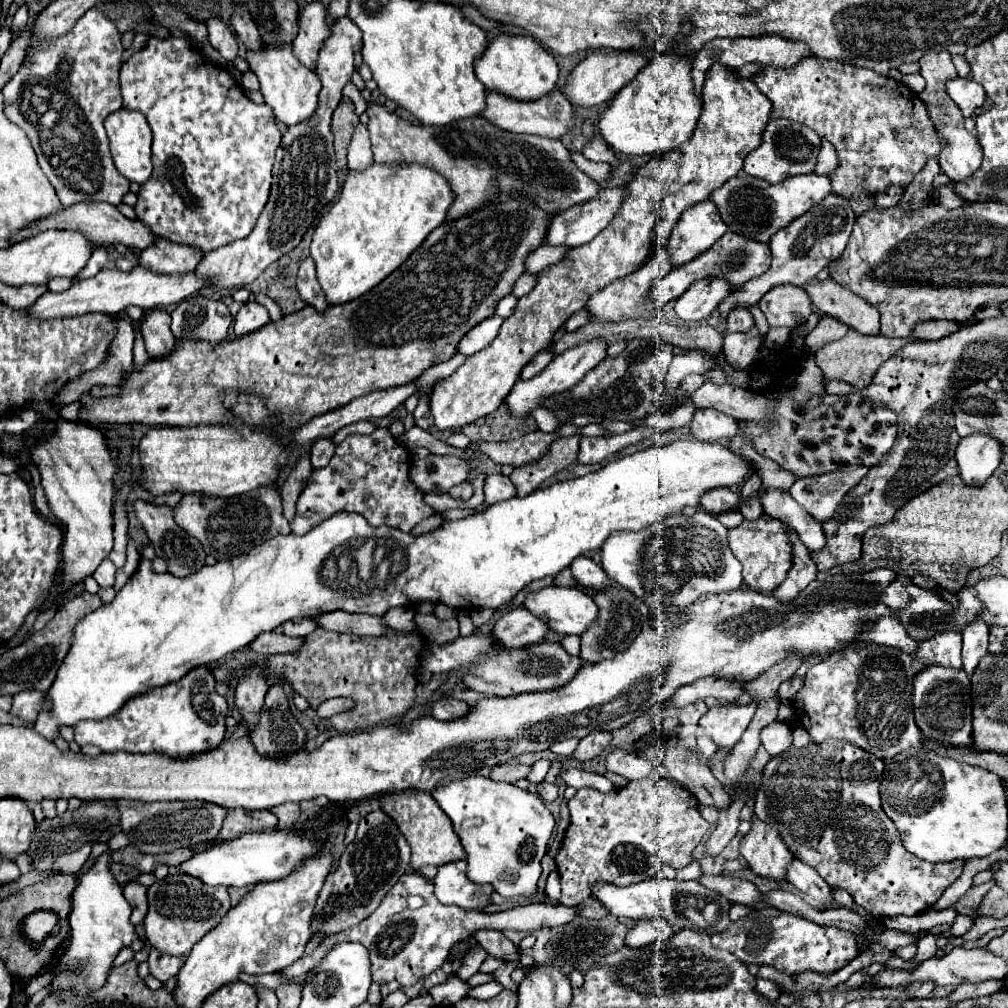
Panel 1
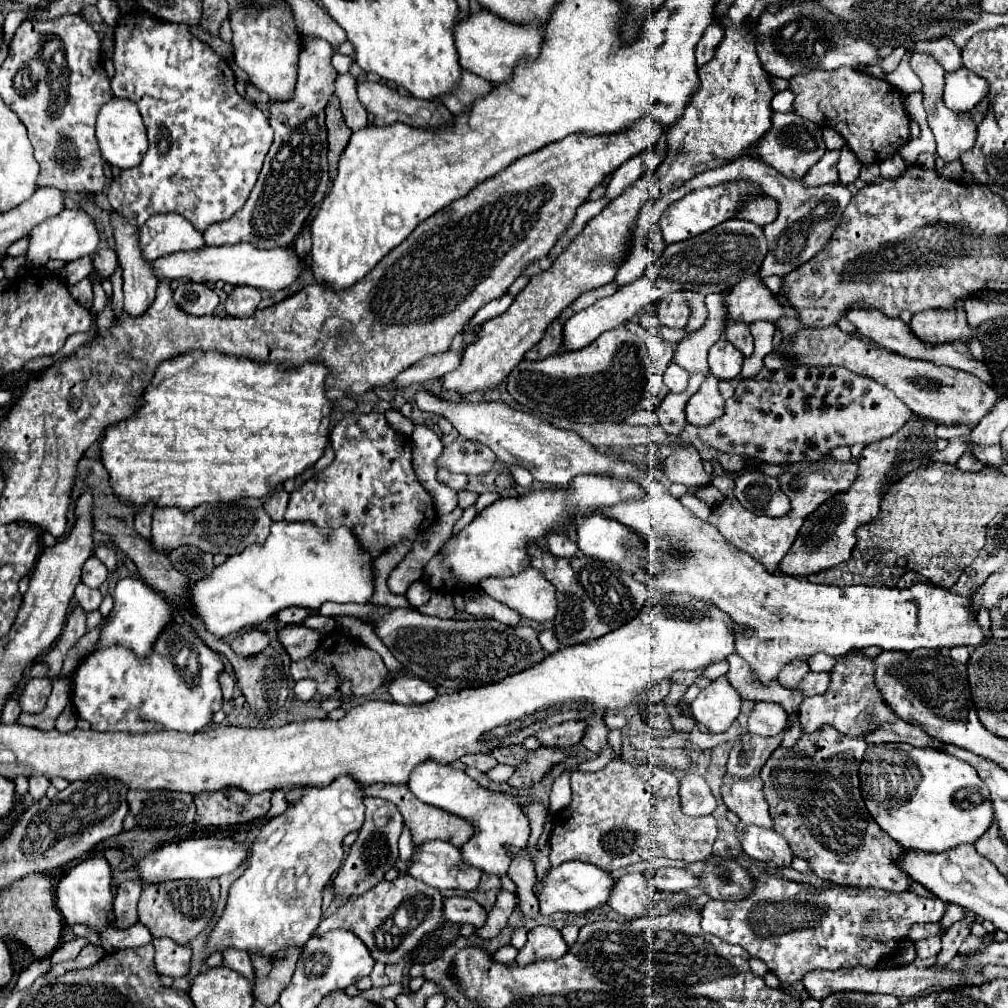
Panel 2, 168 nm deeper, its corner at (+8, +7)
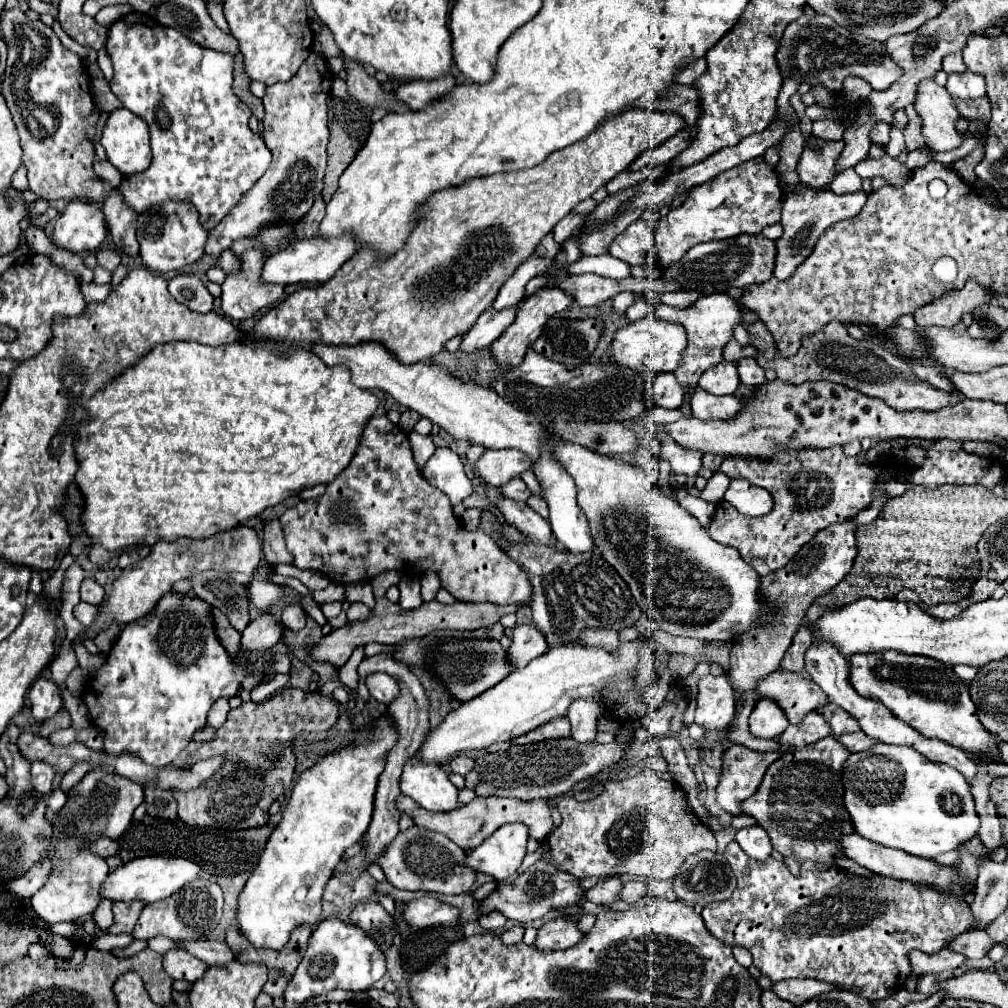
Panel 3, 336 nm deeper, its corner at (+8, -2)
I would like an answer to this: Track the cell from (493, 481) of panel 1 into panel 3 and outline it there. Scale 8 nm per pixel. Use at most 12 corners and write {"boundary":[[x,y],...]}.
{"boundary":[[521,478],[501,486],[503,498],[525,502],[531,492]]}

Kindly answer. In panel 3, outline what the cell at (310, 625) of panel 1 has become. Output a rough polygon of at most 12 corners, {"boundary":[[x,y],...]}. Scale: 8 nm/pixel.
{"boundary":[[301,606],[283,608],[283,626],[293,632],[305,628]]}

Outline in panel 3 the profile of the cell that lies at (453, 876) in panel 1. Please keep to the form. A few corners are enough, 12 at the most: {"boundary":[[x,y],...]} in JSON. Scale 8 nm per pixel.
{"boundary":[[419,826],[379,866],[401,890],[469,894],[467,852]]}

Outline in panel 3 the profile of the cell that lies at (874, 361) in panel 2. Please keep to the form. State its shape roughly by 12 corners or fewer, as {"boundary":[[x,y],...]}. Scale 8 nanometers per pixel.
{"boundary":[[761,322],[757,362],[785,382],[829,380],[895,410],[961,402],[915,378],[877,340],[841,322],[803,338],[791,358]]}

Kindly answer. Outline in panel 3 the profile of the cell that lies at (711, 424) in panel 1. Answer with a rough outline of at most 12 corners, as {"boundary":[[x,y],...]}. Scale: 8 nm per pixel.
{"boundary":[[697,388],[691,412],[697,420],[725,420],[739,410],[735,396]]}

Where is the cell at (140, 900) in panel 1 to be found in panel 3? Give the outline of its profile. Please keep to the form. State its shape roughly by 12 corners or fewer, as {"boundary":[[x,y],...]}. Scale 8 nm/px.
{"boundary":[[143,900],[115,902],[109,934],[131,934]]}

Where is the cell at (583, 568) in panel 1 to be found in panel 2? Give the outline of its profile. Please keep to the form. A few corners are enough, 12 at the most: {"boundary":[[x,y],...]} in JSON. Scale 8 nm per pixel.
{"boundary":[[559,531],[547,533],[549,553],[573,557],[577,543]]}

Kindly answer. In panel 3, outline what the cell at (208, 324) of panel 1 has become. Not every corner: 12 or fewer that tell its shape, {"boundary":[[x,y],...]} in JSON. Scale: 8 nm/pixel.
{"boundary":[[175,276],[169,292],[193,312],[213,310],[213,296],[195,276]]}

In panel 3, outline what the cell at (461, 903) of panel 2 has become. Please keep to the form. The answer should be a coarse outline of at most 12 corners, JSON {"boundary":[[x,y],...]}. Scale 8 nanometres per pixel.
{"boundary":[[425,896],[407,902],[403,918],[415,928],[459,924],[459,910]]}

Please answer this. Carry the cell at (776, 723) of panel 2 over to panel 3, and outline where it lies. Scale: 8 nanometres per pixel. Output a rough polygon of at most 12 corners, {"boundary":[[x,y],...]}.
{"boundary":[[761,698],[749,716],[755,738],[777,738],[787,726],[783,710]]}

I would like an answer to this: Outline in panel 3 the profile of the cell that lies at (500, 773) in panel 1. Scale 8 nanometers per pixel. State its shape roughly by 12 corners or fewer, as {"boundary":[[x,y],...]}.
{"boundary":[[465,754],[455,756],[449,766],[457,774],[467,774],[473,760]]}

